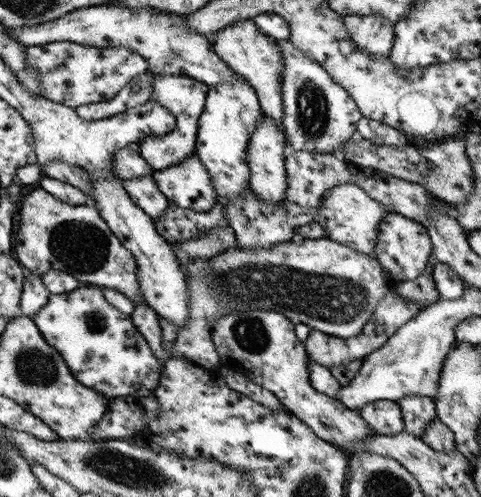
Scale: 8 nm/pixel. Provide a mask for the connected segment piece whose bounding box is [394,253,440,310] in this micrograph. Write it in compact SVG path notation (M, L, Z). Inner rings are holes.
M429 253L425 270L416 276L413 280L400 281L395 283L395 292L402 298L408 301L418 302L422 308L432 305L437 299L440 298L440 294L437 292L435 283L433 282L431 271L433 265L436 263L436 258L433 253Z

